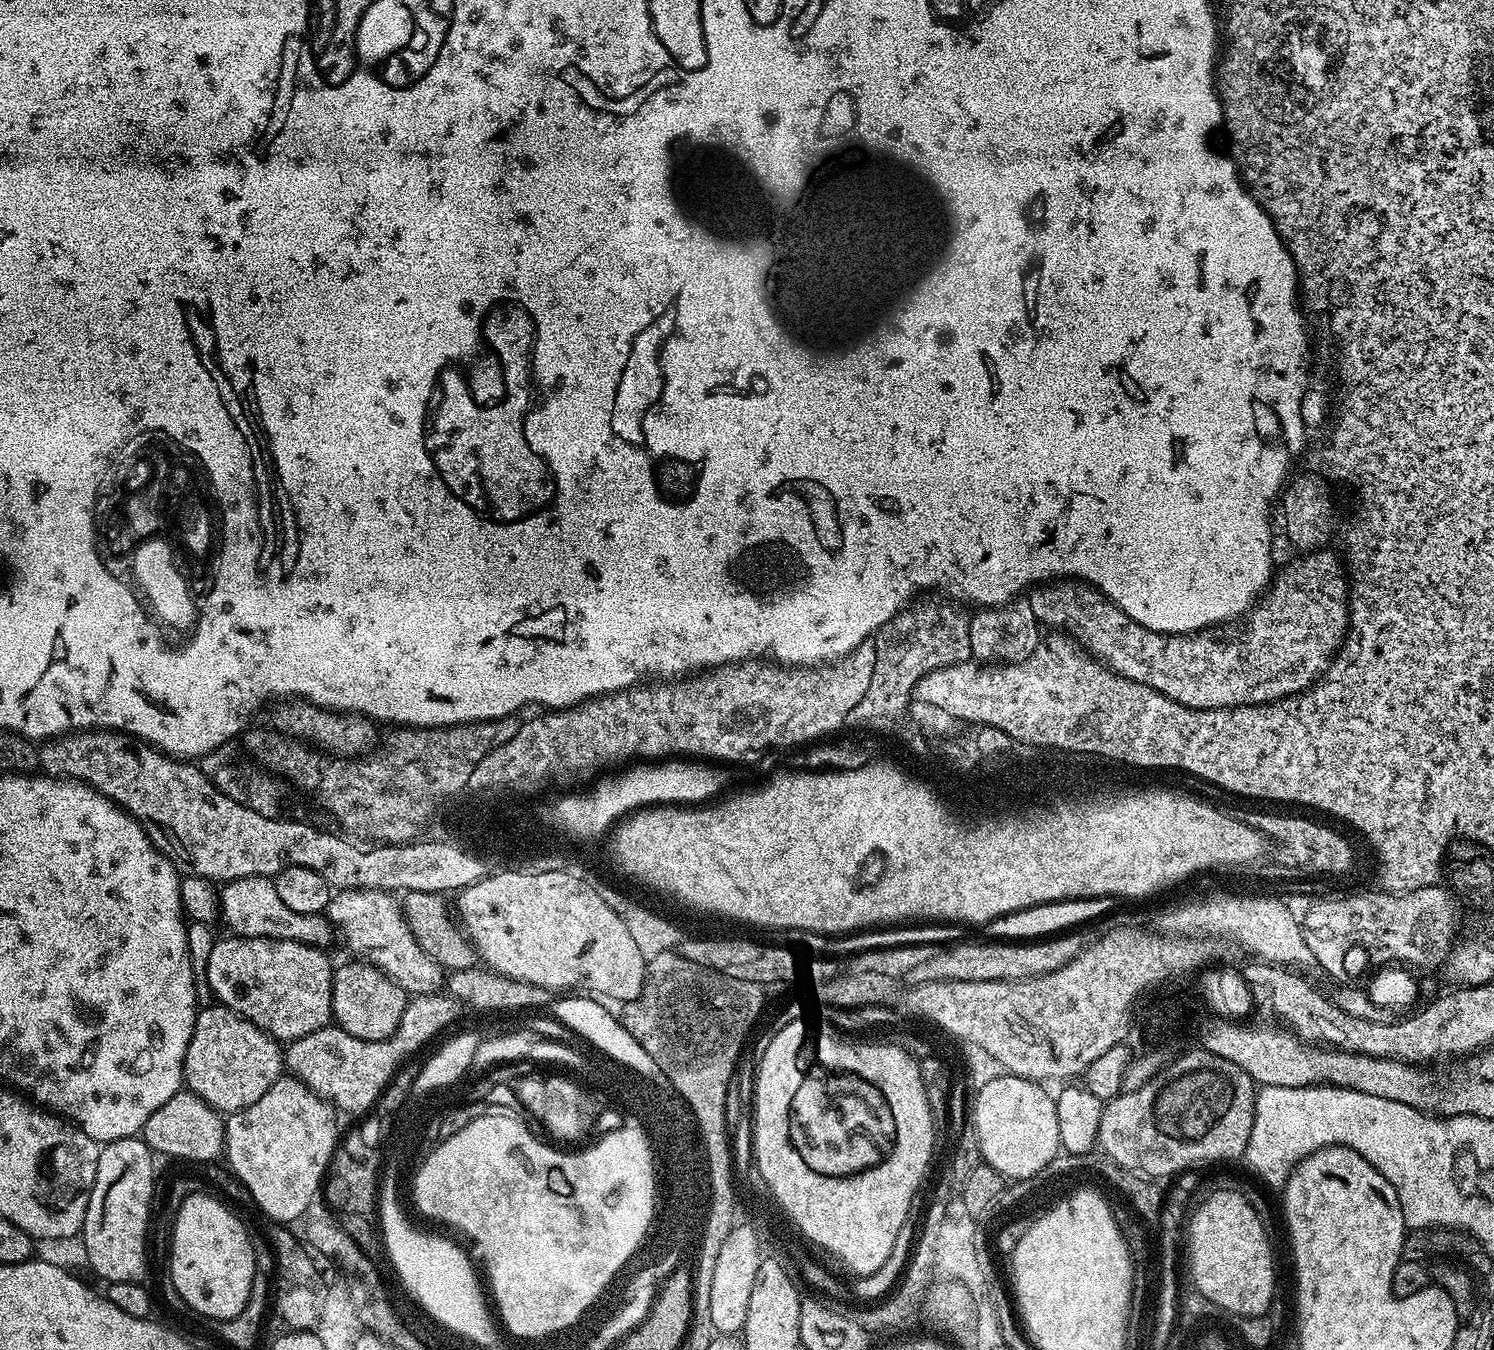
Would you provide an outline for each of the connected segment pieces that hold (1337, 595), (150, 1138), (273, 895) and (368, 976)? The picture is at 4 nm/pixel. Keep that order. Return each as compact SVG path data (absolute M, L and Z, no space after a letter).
M1328 551L1297 555L1297 560L1290 561L1281 572L1279 569L1273 575L1268 591L1248 609L1243 618L1214 628L1204 628L1200 632L1190 632L1186 636L1148 630L1146 626L1134 622L1134 618L1126 615L1113 600L1082 580L1057 578L1044 582L1033 587L1026 598L1030 602L1030 610L1034 610L1034 618L1045 629L1059 630L1071 636L1111 672L1134 682L1142 682L1142 686L1150 686L1158 690L1158 694L1166 694L1166 698L1182 706L1210 710L1272 704L1284 696L1293 696L1295 692L1311 688L1331 666L1348 634L1350 581L1346 564L1337 553L1336 557Z
M181 1090L166 1102L166 1106L158 1106L154 1114L144 1124L142 1139L153 1153L164 1156L177 1156L180 1160L212 1160L215 1156L219 1157L224 1151L224 1120L221 1113L212 1108L205 1100L198 1098L187 1090Z
M251 876L229 880L219 889L220 915L228 927L227 931L234 936L246 938L274 938L275 940L293 940L303 944L314 944L318 948L327 949L328 943L334 940L334 929L327 915L311 916L298 914L298 910L290 910L282 898L278 898L275 879L266 876Z
M367 962L344 964L332 973L332 1020L335 1027L363 1040L385 1040L402 1018L406 993L385 972Z

